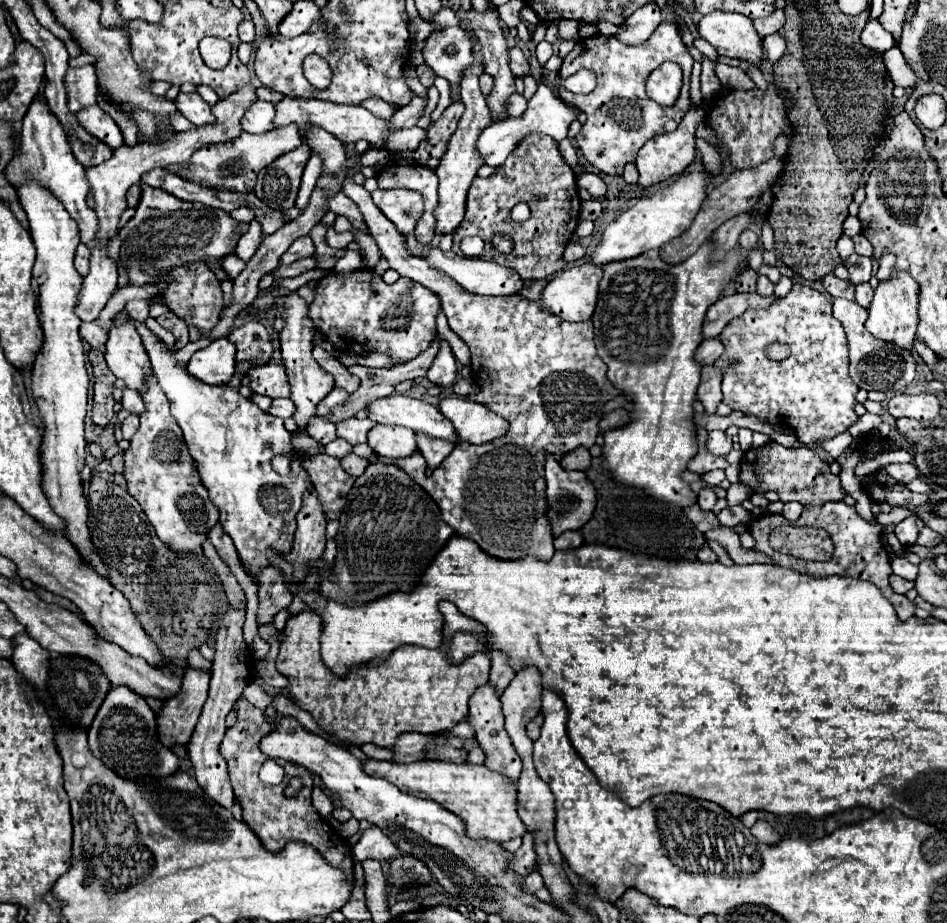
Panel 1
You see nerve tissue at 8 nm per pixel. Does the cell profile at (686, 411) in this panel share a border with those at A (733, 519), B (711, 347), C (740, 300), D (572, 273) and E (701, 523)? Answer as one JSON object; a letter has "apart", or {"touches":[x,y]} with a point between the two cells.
{"A":"apart","B":{"touches":[694,354]},"C":{"touches":[705,315]},"D":{"touches":[598,292]},"E":{"touches":[688,506]}}

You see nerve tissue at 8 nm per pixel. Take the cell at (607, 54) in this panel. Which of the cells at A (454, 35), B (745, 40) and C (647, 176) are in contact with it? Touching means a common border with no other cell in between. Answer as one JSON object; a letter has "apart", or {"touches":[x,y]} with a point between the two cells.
{"A":"apart","B":"apart","C":{"touches":[662,133]}}

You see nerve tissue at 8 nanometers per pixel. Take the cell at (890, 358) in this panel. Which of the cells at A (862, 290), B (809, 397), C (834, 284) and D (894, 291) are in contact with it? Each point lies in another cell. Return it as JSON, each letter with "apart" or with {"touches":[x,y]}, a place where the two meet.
{"A":{"touches":[860,305]},"B":{"touches":[847,345]},"C":{"touches":[845,298]},"D":{"touches":[882,339]}}

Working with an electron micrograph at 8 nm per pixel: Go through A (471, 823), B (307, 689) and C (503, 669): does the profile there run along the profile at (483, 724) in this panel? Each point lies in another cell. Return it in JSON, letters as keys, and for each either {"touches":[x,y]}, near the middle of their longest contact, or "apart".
{"A":{"touches":[499,774]},"B":{"touches":[471,696]},"C":{"touches":[494,689]}}

